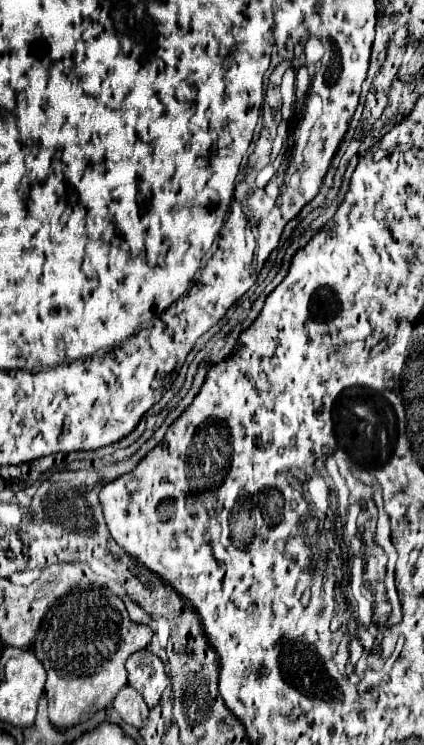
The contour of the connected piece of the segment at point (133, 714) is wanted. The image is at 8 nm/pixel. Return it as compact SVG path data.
M124 686L118 696L112 702L112 708L120 714L120 718L134 726L134 728L142 728L146 724L148 718L148 706L142 698L142 694L138 694L132 686Z

